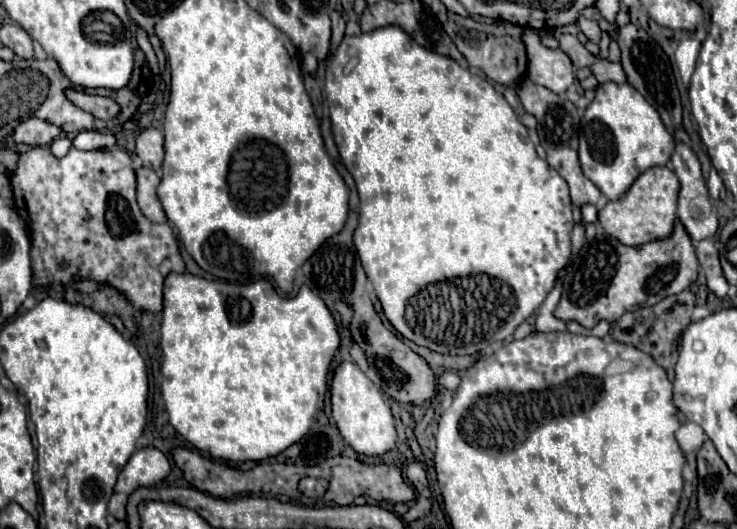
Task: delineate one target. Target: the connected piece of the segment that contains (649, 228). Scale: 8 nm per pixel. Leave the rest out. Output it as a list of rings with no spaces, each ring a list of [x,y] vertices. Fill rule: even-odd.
[[[652,167],[644,171],[632,187],[616,201],[608,201],[598,209],[598,225],[604,233],[616,237],[624,245],[642,245],[654,239],[664,239],[672,233],[676,221],[676,199],[680,183],[666,167]]]

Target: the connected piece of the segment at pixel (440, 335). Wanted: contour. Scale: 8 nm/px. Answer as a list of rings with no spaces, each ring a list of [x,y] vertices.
[[[394,25],[370,33],[360,33],[356,37],[344,37],[336,55],[328,59],[326,93],[334,141],[348,173],[356,181],[360,197],[360,221],[354,231],[354,245],[364,265],[364,271],[374,285],[376,297],[382,303],[386,319],[408,341],[446,355],[484,353],[496,341],[502,343],[504,339],[510,339],[514,329],[538,311],[538,307],[550,293],[558,271],[564,269],[570,261],[571,232],[574,227],[568,183],[544,159],[538,157],[526,127],[520,123],[512,107],[486,79],[472,75],[468,69],[462,69],[450,57],[432,53],[416,45],[410,35]]]

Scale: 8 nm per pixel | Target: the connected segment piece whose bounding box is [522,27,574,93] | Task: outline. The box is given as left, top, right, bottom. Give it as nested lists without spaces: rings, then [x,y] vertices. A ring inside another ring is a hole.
[[[526,27],[522,41],[528,51],[528,77],[554,93],[564,93],[574,83],[574,67],[562,49],[542,45],[542,35]]]

